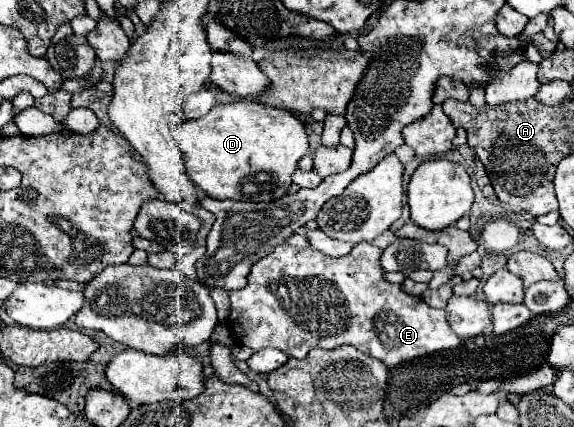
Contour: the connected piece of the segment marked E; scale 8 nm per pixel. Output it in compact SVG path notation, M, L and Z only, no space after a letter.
M282 244L270 256L252 266L248 284L242 290L229 292L229 298L232 314L228 319L236 324L230 327L238 334L238 340L254 352L262 348L278 348L290 358L304 358L312 348L332 350L350 344L384 362L386 366L396 366L424 354L452 350L460 344L458 336L448 326L444 310L430 308L422 298L406 294L400 284L390 284L384 278L384 270L380 266L380 248L372 244L358 244L348 256L342 258L324 256L310 246L294 248Z

